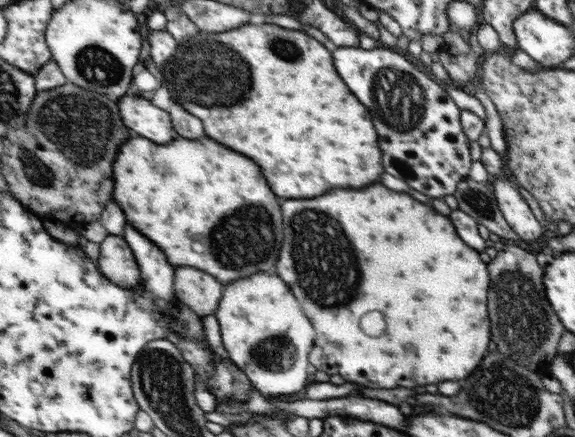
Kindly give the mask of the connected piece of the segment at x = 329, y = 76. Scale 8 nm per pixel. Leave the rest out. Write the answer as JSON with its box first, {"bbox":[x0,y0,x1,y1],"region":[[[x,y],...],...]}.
{"bbox":[163,22,383,198],"region":[[[247,22],[239,28],[225,30],[219,34],[198,32],[177,43],[178,50],[165,63],[165,70],[163,70],[164,82],[167,84],[167,88],[171,90],[171,98],[185,112],[189,112],[203,122],[205,134],[211,140],[219,140],[219,144],[227,144],[227,148],[235,148],[235,152],[243,152],[243,156],[251,156],[251,160],[255,160],[255,164],[259,164],[259,168],[263,168],[263,172],[267,172],[267,180],[271,180],[271,188],[275,188],[275,196],[279,196],[279,198],[313,198],[313,196],[319,196],[331,188],[343,188],[343,186],[359,188],[359,186],[365,186],[369,182],[375,182],[377,176],[383,172],[381,162],[379,162],[377,136],[375,136],[375,130],[371,126],[371,120],[369,120],[365,106],[359,104],[355,100],[355,96],[347,90],[347,86],[341,82],[341,78],[337,76],[337,72],[331,64],[329,52],[311,36],[297,32],[297,30],[285,30],[285,28],[279,28],[273,24],[265,23],[253,26],[252,23]]]}

